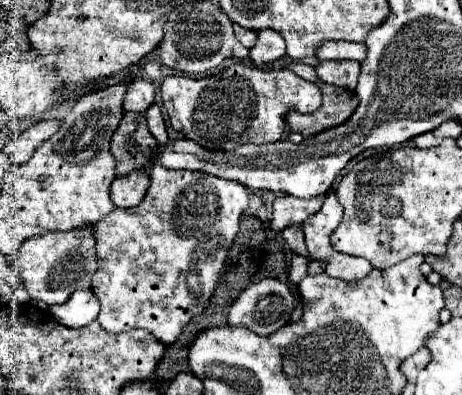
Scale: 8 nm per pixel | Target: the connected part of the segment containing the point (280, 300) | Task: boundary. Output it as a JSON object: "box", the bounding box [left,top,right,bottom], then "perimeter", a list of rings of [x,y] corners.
{"box":[228,278,296,336],"perimeter":[[[264,278],[260,282],[250,284],[238,296],[238,300],[230,306],[228,326],[246,326],[248,330],[252,330],[258,336],[270,336],[272,332],[280,330],[282,326],[286,326],[290,322],[294,304],[296,304],[296,298],[294,298],[288,284],[284,284],[284,282],[276,280],[276,278]]]}

